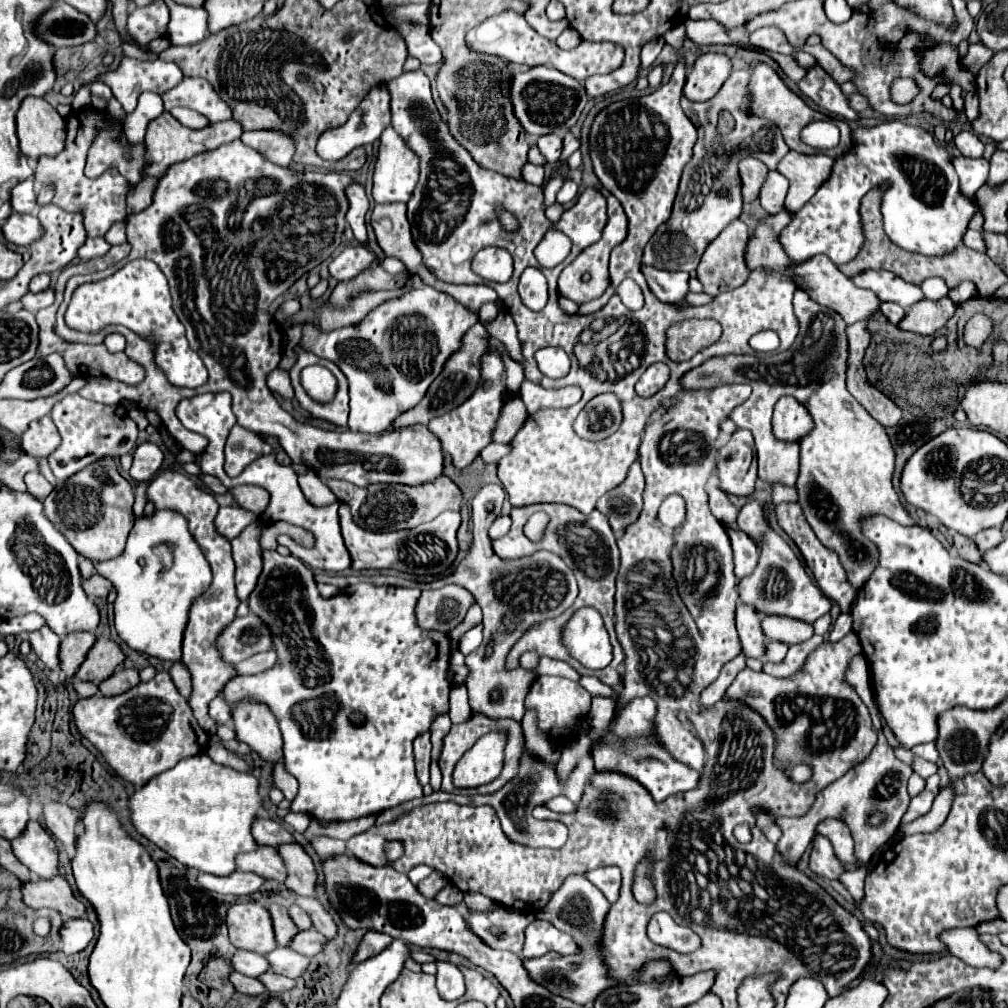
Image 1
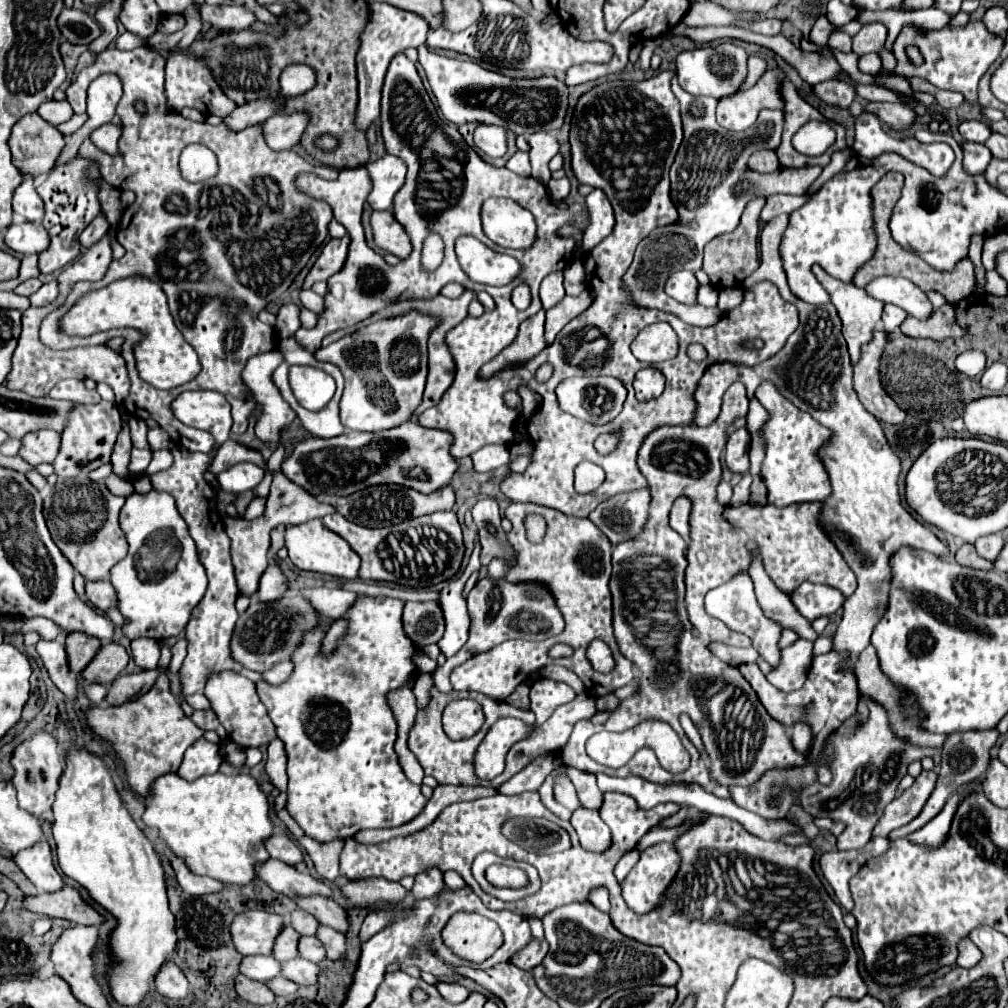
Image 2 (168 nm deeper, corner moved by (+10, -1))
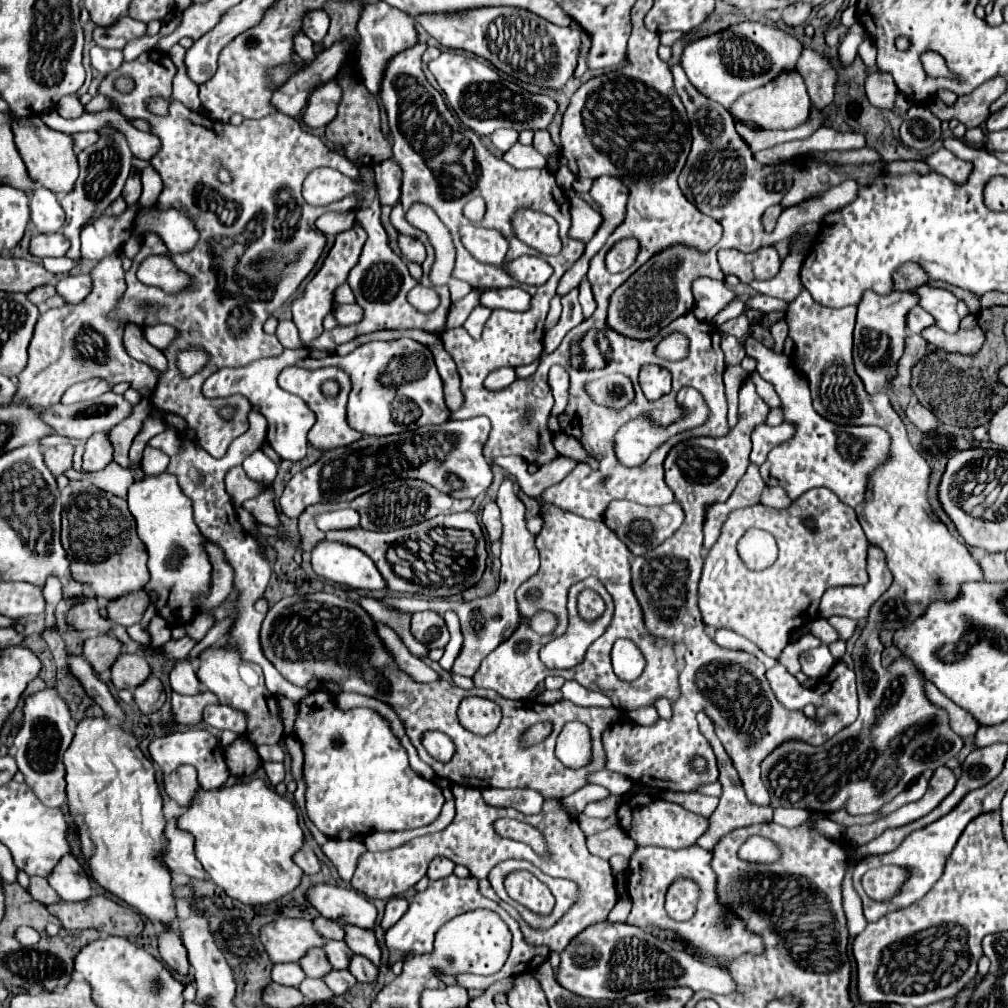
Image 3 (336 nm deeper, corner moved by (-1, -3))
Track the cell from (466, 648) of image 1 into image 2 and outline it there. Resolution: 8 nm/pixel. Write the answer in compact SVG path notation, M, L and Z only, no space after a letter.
M479 540L475 542L475 548L471 554L469 564L461 578L449 580L445 588L439 590L437 604L443 610L445 618L445 634L439 640L439 648L445 654L445 658L451 658L457 654L457 650L467 642L467 628L469 628L469 616L467 616L467 604L463 598L463 586L467 578L471 576L473 570L479 570L481 567L480 553L482 546Z

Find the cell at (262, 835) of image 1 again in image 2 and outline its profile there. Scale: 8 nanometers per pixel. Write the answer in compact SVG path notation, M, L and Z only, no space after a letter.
M273 834L267 840L265 848L271 854L271 858L281 860L281 862L285 862L289 866L295 866L295 864L299 864L303 860L301 848L289 836L277 836L277 834Z

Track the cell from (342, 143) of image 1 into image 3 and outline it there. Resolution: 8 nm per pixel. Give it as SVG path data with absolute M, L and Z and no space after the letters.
M384 2L378 4L366 4L358 22L358 34L360 34L360 42L358 42L358 54L356 54L356 66L360 72L362 82L366 84L366 88L378 96L380 94L380 86L382 86L382 78L386 72L386 66L390 62L390 58L394 58L394 54L400 54L406 48L412 48L414 44L418 44L418 32L414 26L414 16L392 8Z

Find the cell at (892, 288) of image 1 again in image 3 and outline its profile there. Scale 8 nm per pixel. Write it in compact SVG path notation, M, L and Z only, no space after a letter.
M916 286L914 294L918 294L918 306L922 306L928 314L934 316L936 326L944 332L958 330L960 318L956 314L956 296L944 288L936 286Z

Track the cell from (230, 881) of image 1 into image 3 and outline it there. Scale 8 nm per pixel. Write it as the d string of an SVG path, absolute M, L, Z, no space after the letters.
M176 818L166 824L164 832L166 832L166 838L168 838L164 862L170 868L171 874L188 874L190 878L206 880L208 874L194 856L192 836L176 828Z

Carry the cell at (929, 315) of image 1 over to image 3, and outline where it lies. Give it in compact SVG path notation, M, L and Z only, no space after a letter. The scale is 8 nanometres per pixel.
M974 314L962 318L960 330L954 334L948 334L938 326L928 326L926 330L922 330L920 336L926 338L928 344L934 344L946 352L956 352L956 354L974 354L984 344L984 332L980 330Z

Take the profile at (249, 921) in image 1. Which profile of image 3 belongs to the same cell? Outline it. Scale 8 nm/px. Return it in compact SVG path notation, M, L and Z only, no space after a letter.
M278 918L260 930L260 942L268 958L276 962L298 962L308 948L322 946L324 938L312 928L310 920Z

